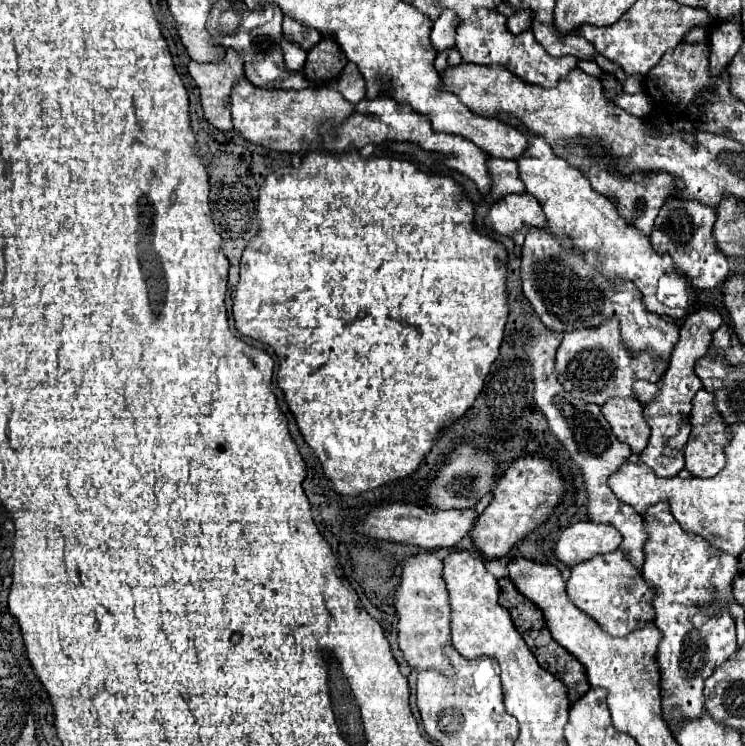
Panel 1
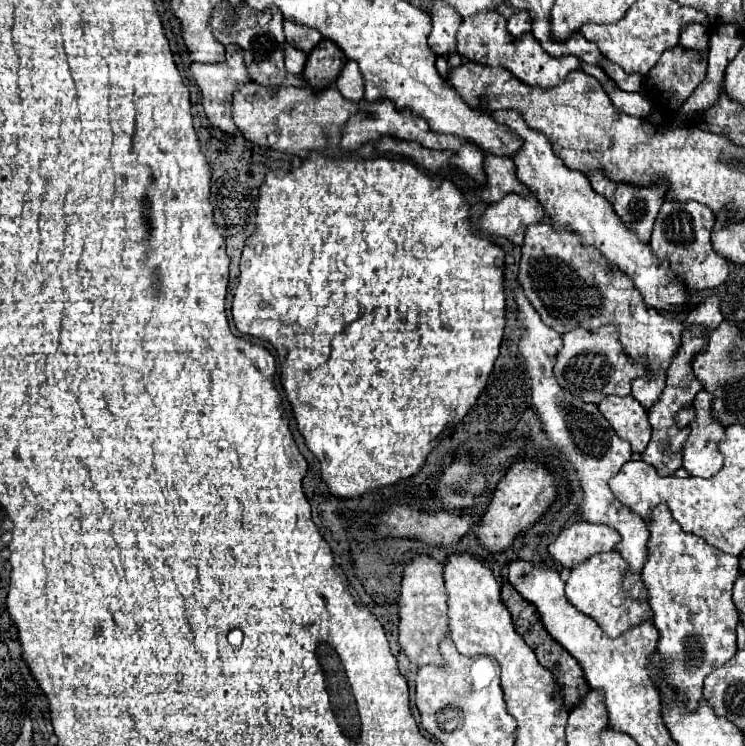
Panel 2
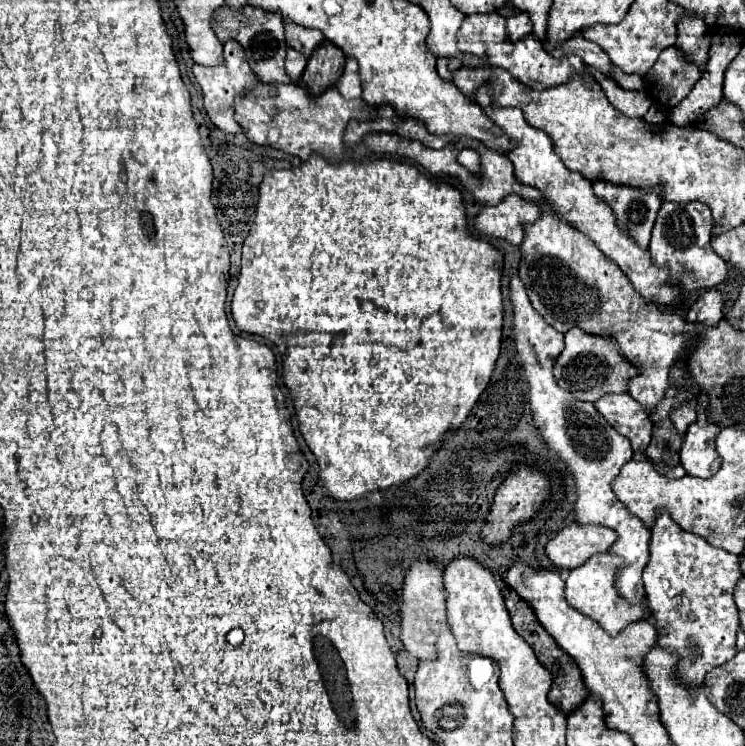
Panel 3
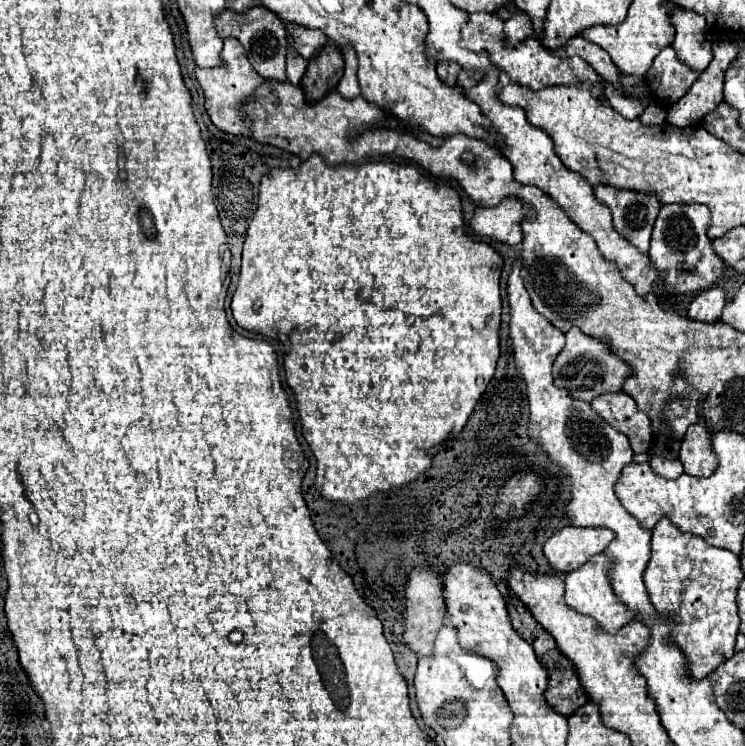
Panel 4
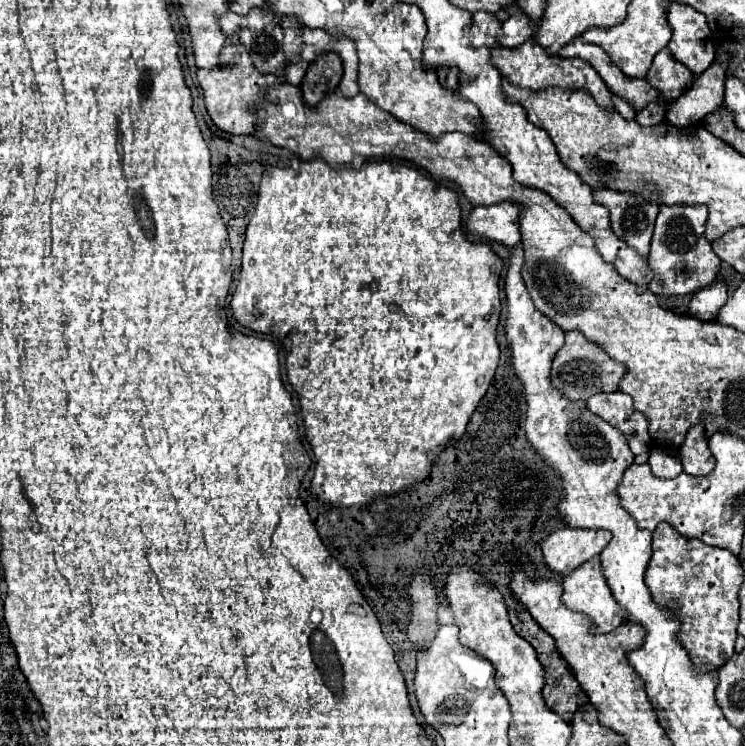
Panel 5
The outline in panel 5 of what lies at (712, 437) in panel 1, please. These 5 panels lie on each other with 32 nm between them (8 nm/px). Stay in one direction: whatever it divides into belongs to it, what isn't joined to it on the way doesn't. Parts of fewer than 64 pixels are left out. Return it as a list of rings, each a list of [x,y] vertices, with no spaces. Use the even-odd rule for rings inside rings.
[[[692,426],[688,430],[684,444],[680,446],[680,460],[686,474],[706,476],[714,468],[714,456],[708,448],[708,438],[704,436],[704,426]]]

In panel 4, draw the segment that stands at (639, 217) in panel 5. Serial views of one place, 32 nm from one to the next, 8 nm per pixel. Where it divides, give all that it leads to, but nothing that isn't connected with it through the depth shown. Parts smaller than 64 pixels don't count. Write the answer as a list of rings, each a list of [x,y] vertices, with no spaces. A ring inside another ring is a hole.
[[[594,186],[594,194],[612,210],[616,230],[624,238],[632,240],[636,248],[648,252],[650,234],[660,210],[660,202],[654,196],[642,196],[642,192],[612,186]]]

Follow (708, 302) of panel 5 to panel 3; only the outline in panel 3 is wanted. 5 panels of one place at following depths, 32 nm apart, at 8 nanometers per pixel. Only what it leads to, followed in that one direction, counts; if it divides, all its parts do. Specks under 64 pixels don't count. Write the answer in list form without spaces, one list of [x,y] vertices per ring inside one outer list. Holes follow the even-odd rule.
[[[708,290],[688,312],[686,320],[694,322],[694,324],[708,324],[708,326],[716,326],[724,314],[722,314],[722,306],[724,306],[724,296],[718,290]]]

